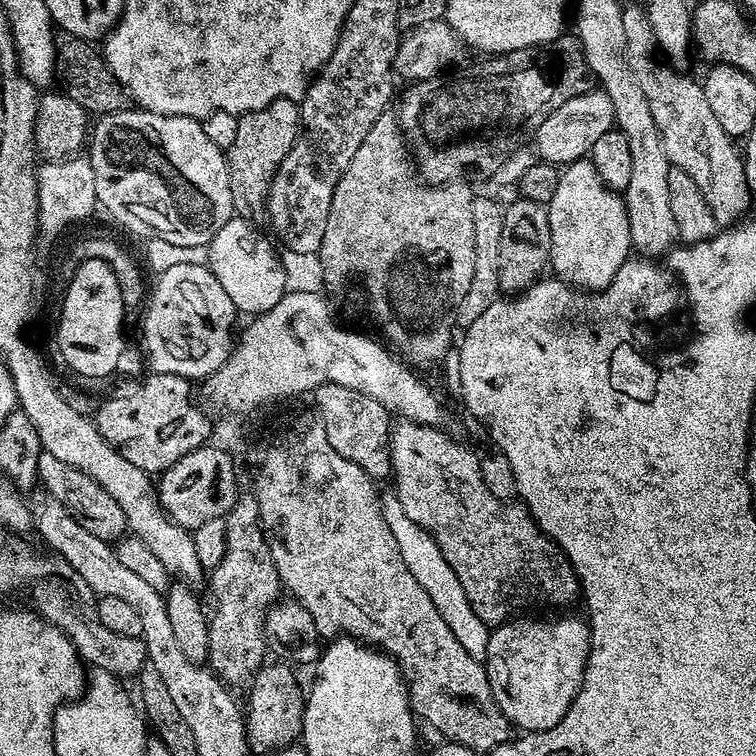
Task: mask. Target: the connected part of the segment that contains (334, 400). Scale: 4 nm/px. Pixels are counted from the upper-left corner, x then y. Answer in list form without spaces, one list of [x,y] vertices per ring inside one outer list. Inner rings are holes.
[[[324,384],[314,393],[318,419],[326,430],[326,438],[330,438],[330,446],[342,454],[342,458],[350,458],[354,466],[362,466],[367,476],[377,482],[386,481],[392,475],[392,455],[390,440],[394,427],[393,417],[388,409],[383,408],[374,398],[362,394],[358,390],[350,390],[350,386]]]

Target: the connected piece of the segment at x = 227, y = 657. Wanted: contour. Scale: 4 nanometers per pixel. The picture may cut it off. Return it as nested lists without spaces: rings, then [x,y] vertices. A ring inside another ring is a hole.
[[[241,495],[224,521],[224,553],[216,568],[211,569],[212,604],[208,633],[210,654],[208,664],[221,681],[251,681],[261,664],[265,663],[264,617],[281,599],[280,575],[270,558],[270,546],[260,525],[255,495]]]

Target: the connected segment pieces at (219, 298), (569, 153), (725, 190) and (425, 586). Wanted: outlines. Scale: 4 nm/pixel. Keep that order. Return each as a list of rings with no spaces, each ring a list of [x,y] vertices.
[[[203,263],[198,264],[175,264],[169,268],[163,269],[159,273],[160,281],[156,284],[156,289],[151,289],[150,295],[146,300],[146,311],[142,316],[142,325],[144,324],[144,348],[148,351],[148,364],[152,372],[161,372],[162,374],[174,374],[175,376],[185,376],[190,382],[203,382],[212,376],[228,360],[228,355],[232,353],[234,347],[234,332],[232,336],[232,327],[236,324],[238,313],[236,308],[230,302],[230,294],[222,290],[218,278],[214,278],[212,269]]]
[[[602,90],[570,98],[570,102],[562,102],[562,106],[558,106],[558,110],[554,110],[554,114],[550,114],[542,126],[538,126],[534,137],[536,152],[540,155],[537,157],[545,164],[557,166],[567,166],[575,160],[583,160],[591,153],[594,142],[602,138],[602,134],[613,131],[615,122],[614,106]]]
[[[636,4],[624,8],[622,27],[626,33],[626,63],[630,70],[634,70],[634,79],[642,89],[642,94],[646,94],[646,102],[650,102],[650,115],[654,118],[658,134],[662,136],[662,150],[666,150],[669,165],[694,178],[694,186],[698,186],[702,198],[706,198],[706,206],[710,206],[717,225],[732,226],[745,219],[749,215],[748,207],[754,200],[754,194],[748,188],[744,158],[741,149],[732,145],[735,144],[733,137],[726,134],[717,109],[712,108],[710,102],[706,102],[703,83],[699,79],[691,80],[690,77],[684,76],[688,74],[673,68],[662,59],[656,47],[652,23],[641,5],[640,8]]]
[[[381,491],[380,505],[382,506],[382,518],[386,518],[386,526],[390,526],[390,534],[394,534],[394,538],[398,542],[402,562],[406,562],[410,574],[414,574],[414,578],[418,578],[422,590],[426,590],[426,594],[430,594],[430,598],[434,602],[434,606],[438,606],[446,626],[450,626],[452,633],[459,640],[467,641],[469,645],[487,645],[489,625],[484,624],[482,618],[478,618],[478,614],[474,614],[474,610],[470,610],[470,602],[466,602],[466,590],[462,590],[462,582],[458,582],[458,574],[454,574],[454,570],[450,570],[450,562],[446,562],[446,558],[442,556],[442,550],[438,550],[438,542],[434,542],[434,538],[425,528],[418,526],[418,522],[410,522],[410,518],[406,518],[406,514],[402,510],[402,502],[398,502],[395,491]]]

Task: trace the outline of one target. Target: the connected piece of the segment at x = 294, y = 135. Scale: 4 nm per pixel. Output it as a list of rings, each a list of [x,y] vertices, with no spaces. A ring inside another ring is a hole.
[[[275,100],[262,110],[245,112],[238,119],[238,135],[226,150],[230,174],[232,210],[245,220],[263,217],[268,206],[274,174],[300,136],[300,105],[295,100]]]

